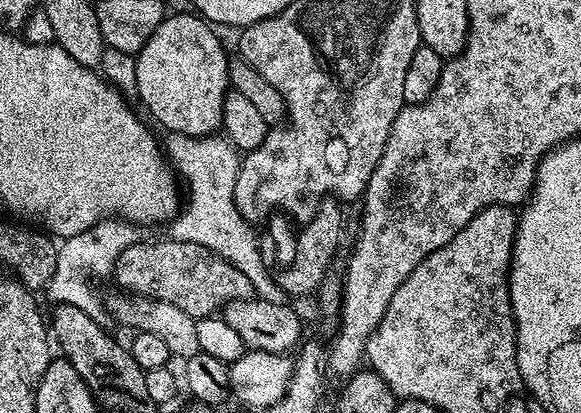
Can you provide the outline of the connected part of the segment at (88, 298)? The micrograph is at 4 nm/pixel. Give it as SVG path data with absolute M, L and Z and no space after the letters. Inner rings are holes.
M111 218L101 220L96 226L89 227L81 234L67 237L58 248L56 270L44 289L53 305L66 304L84 310L97 324L106 326L111 323L111 316L105 303L94 295L92 287L87 286L90 278L109 277L117 258L128 246L137 243L139 229L129 221Z

